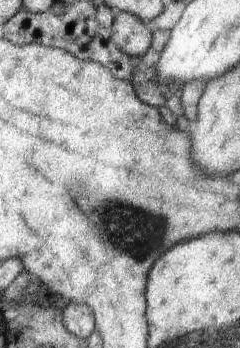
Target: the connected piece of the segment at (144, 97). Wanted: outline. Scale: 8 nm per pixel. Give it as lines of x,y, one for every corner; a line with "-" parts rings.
157,30
152,33
153,38
149,50
143,56
136,59
134,62
134,70
129,78
131,86
134,88
135,94
139,97
141,102
153,106
161,106
173,95
180,95
185,84
175,84
172,87
171,82
158,82
156,74
157,62
159,62
159,55
163,52
163,47
167,44
167,39
169,38
171,32
169,30

